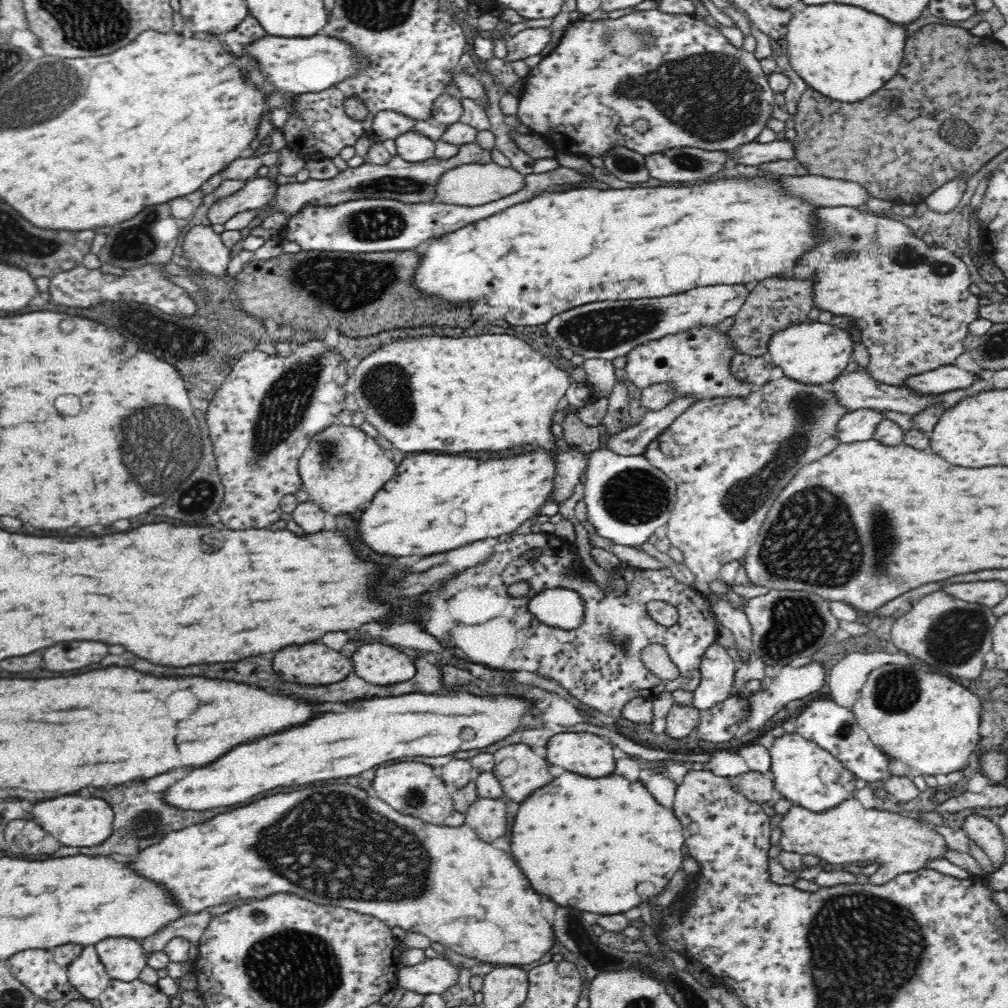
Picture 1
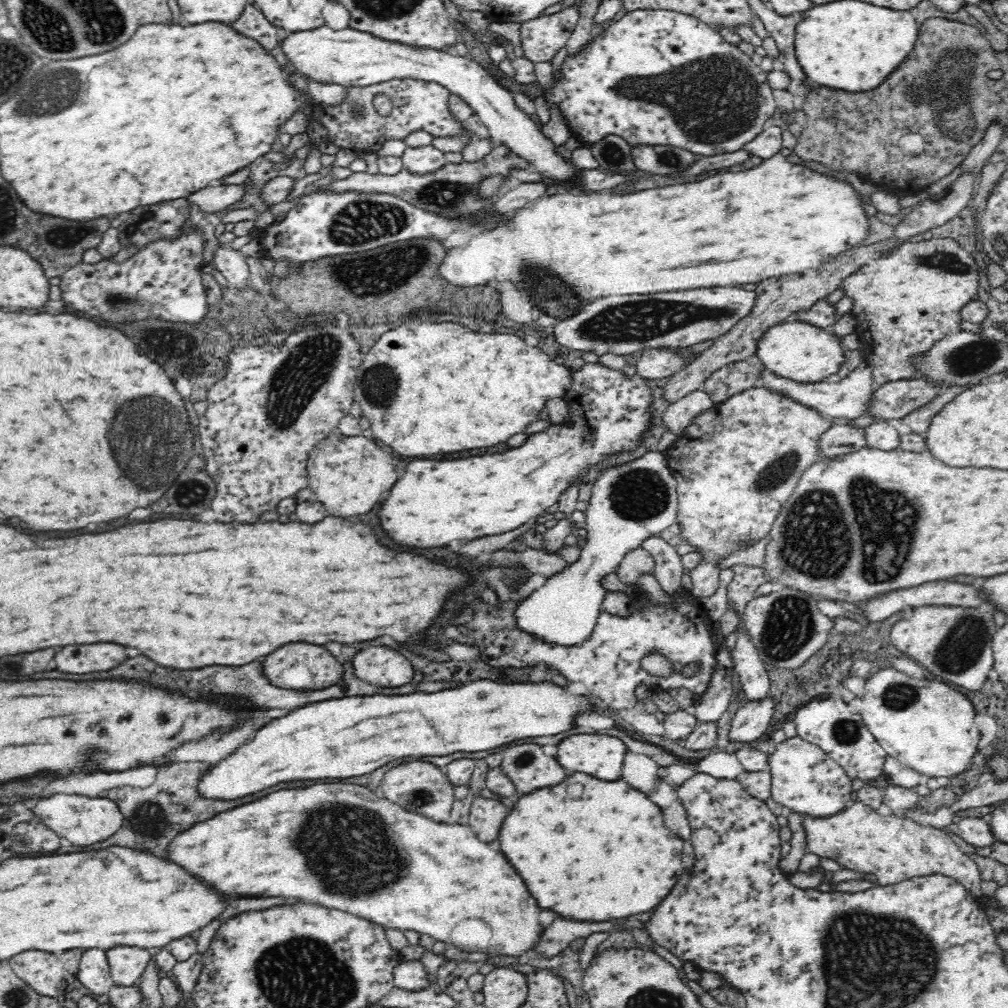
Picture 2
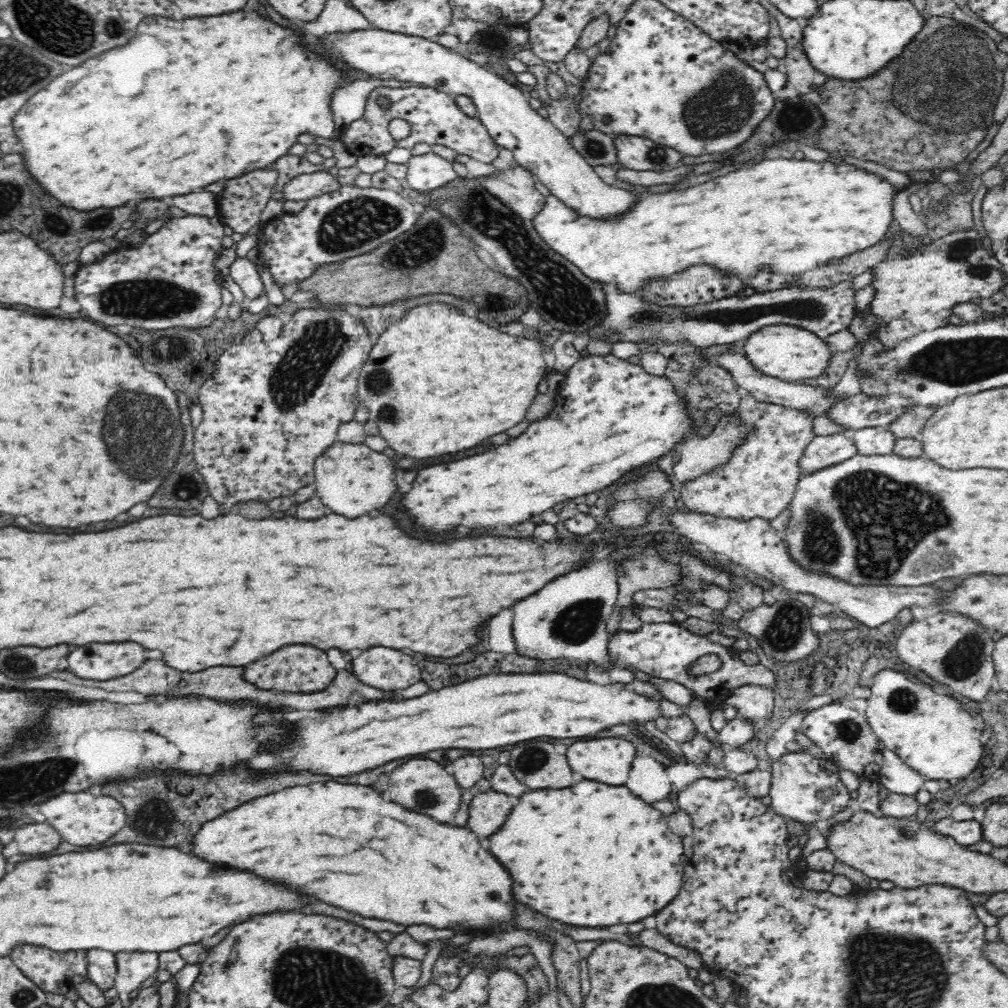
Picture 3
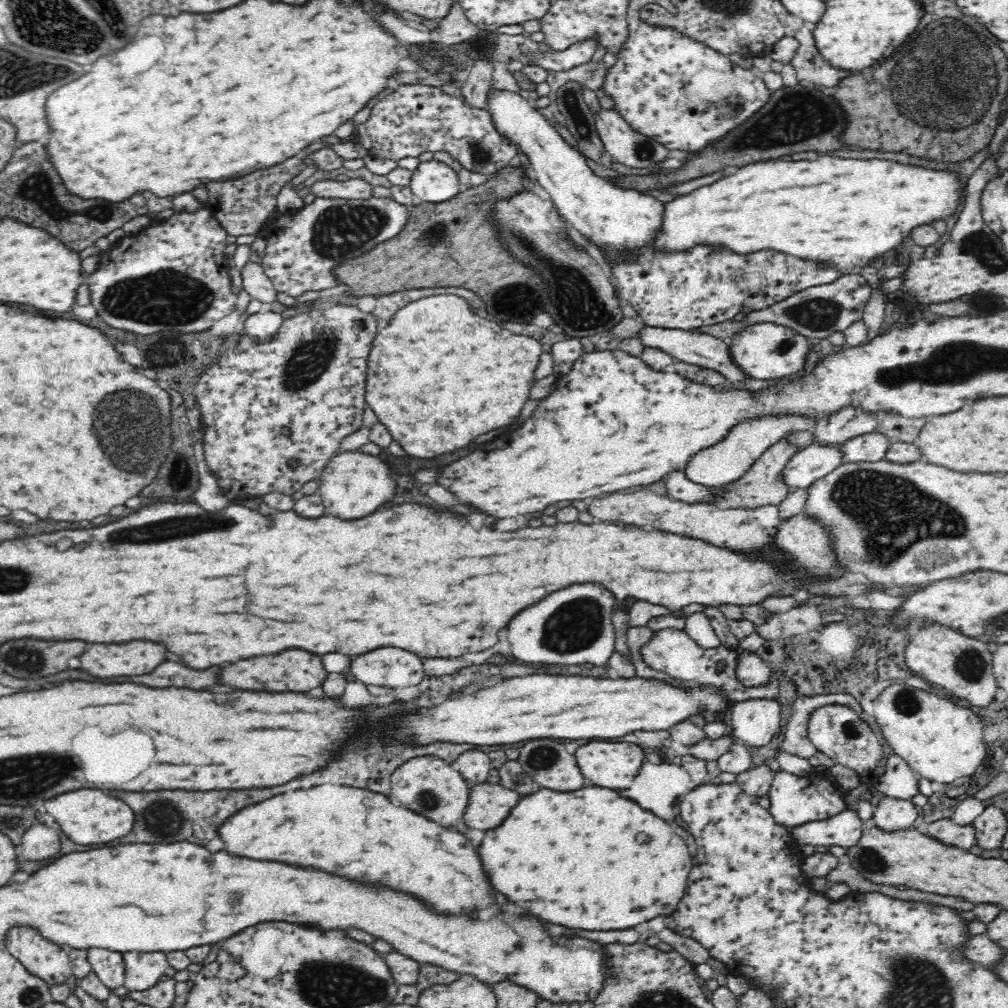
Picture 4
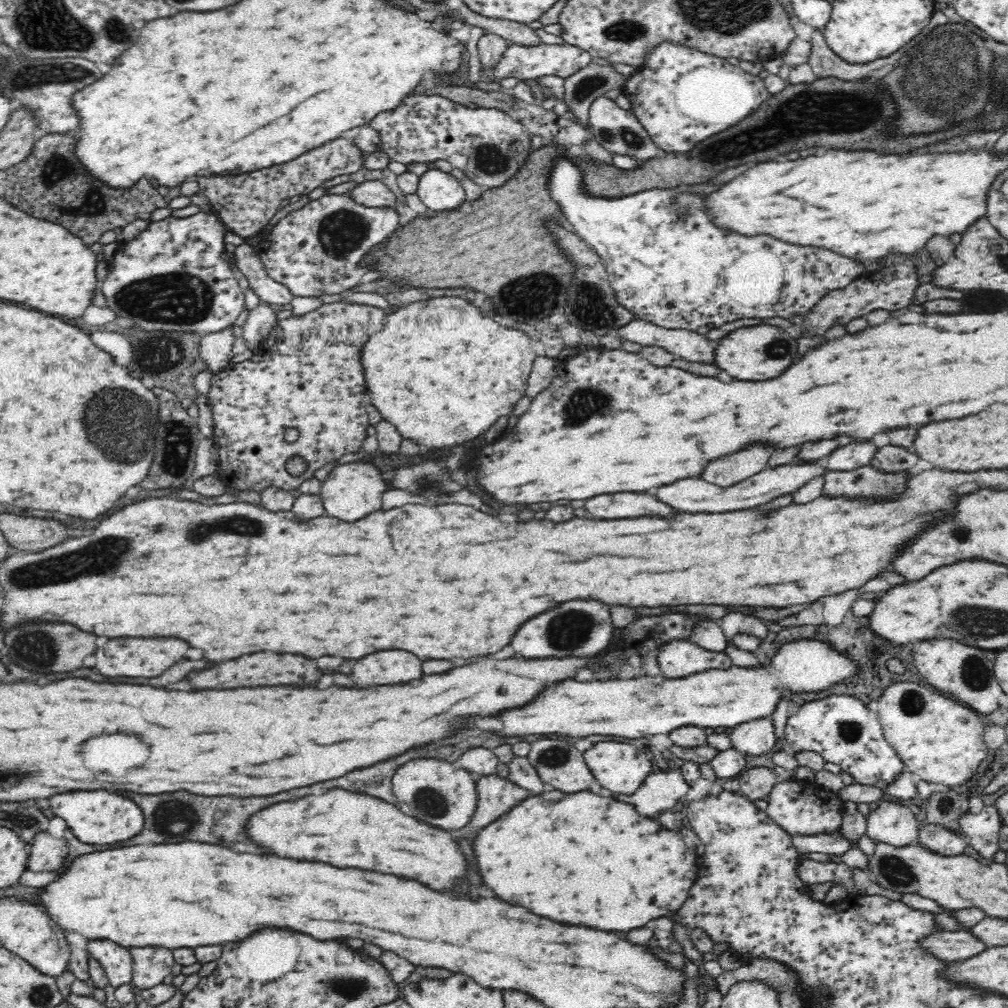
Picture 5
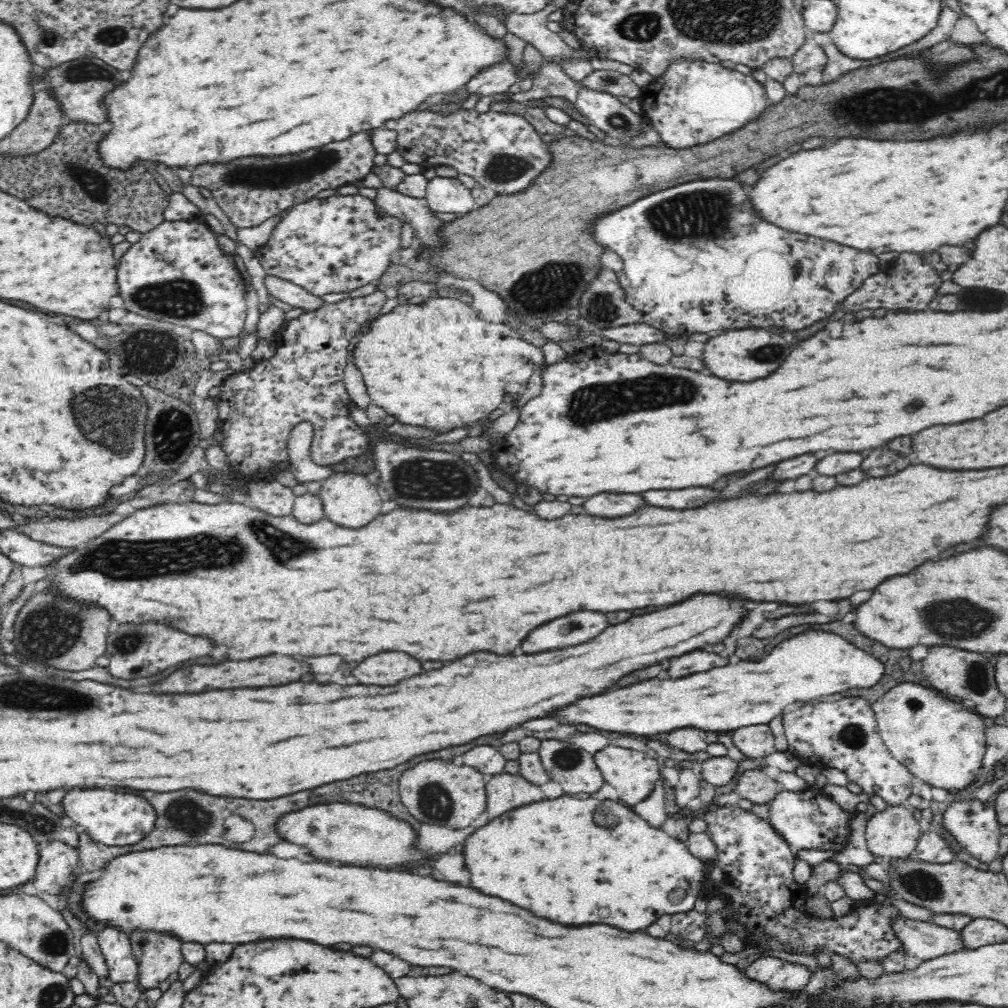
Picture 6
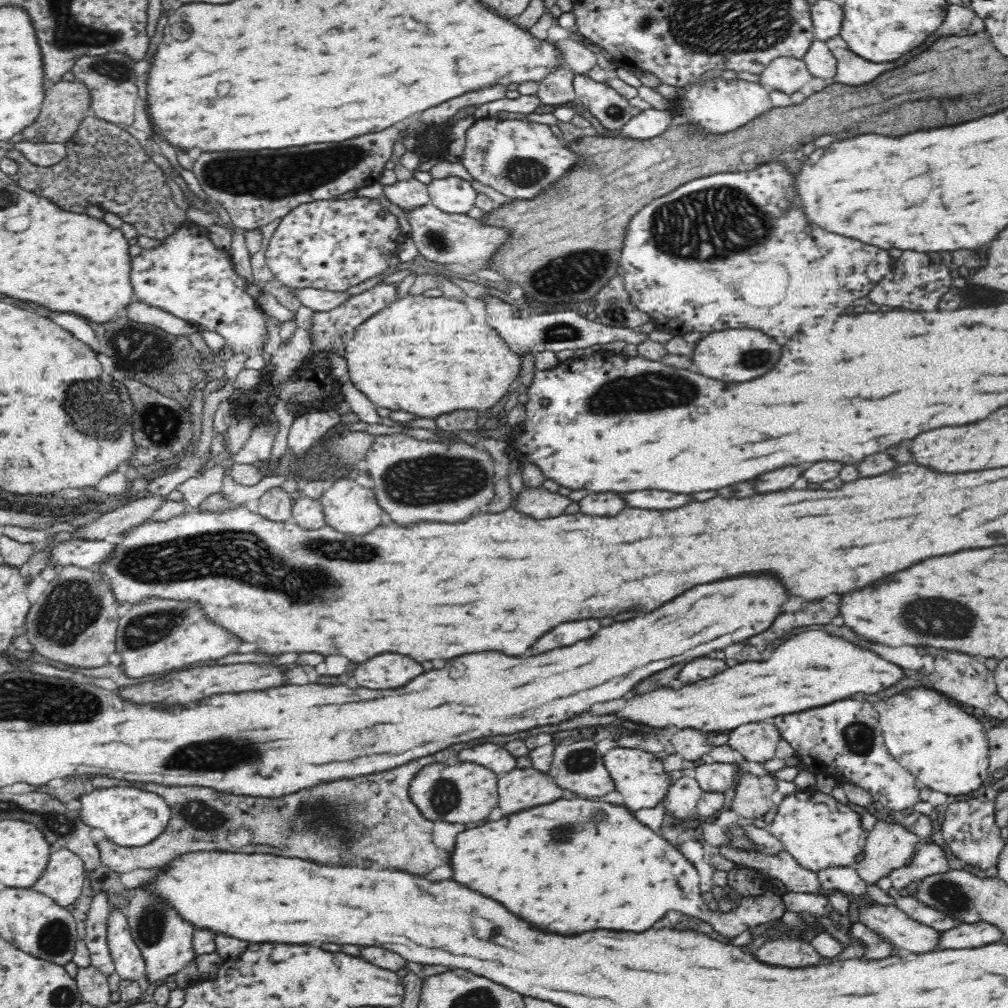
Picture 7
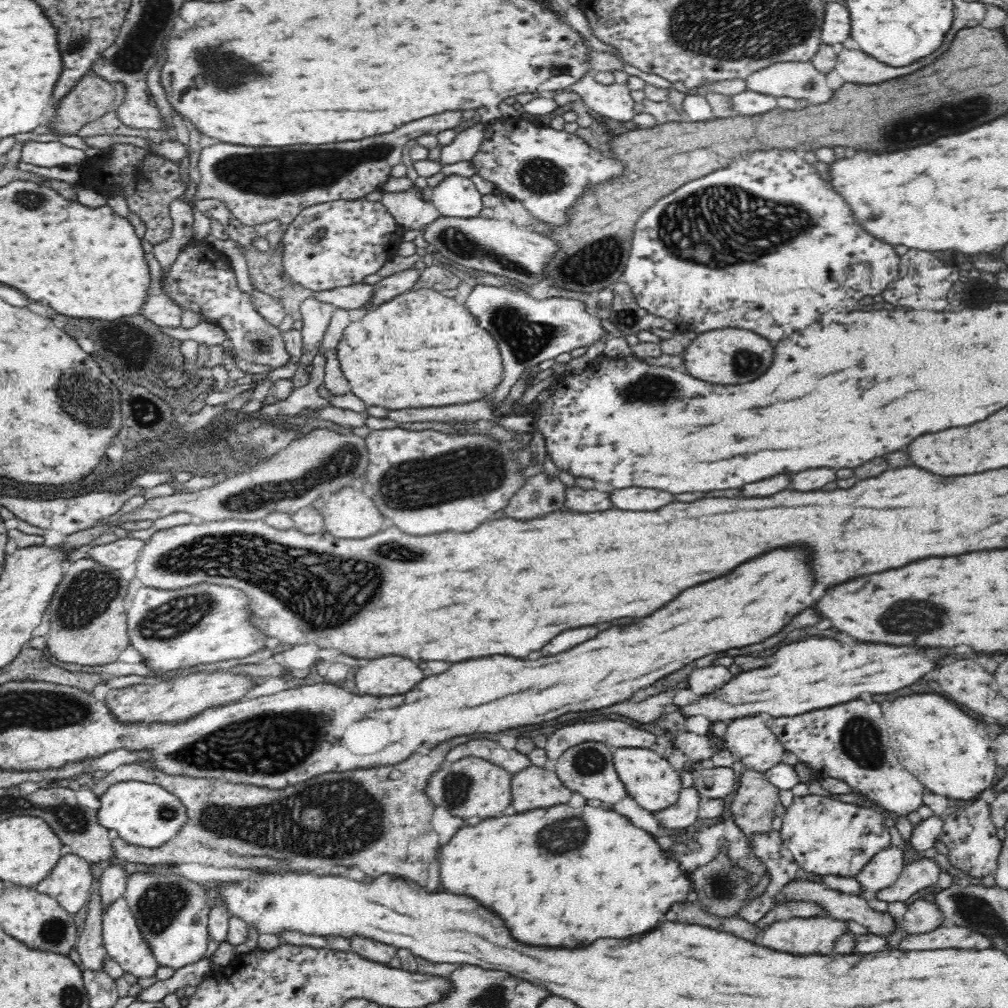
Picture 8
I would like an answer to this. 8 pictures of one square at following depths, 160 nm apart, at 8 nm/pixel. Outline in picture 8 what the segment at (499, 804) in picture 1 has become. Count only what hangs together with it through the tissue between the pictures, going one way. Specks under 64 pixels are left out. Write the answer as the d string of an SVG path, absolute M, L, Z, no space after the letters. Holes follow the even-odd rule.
M530 766L514 775L512 806L516 813L568 804L573 791L560 781L551 766Z

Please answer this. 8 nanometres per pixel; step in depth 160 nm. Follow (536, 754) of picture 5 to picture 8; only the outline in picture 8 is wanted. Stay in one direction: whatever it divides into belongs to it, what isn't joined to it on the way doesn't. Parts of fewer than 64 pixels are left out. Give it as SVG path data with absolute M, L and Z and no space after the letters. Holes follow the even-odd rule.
M582 742L566 750L564 755L550 766L569 790L584 796L588 803L599 803L610 808L628 797L626 784L620 779L619 772L616 772L616 768L614 768L616 750L616 746L603 742Z

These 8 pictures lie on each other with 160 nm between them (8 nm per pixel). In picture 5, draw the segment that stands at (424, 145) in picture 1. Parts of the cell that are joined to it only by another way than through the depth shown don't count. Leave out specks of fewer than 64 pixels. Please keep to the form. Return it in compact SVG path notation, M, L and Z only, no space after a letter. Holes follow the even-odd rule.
M437 168L428 169L420 176L416 193L425 205L435 212L454 212L467 202L460 181Z

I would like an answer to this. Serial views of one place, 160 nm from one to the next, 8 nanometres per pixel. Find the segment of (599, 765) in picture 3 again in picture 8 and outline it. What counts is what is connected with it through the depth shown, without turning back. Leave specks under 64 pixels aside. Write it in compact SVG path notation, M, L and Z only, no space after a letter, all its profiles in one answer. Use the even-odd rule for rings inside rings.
M617 748L614 760L619 776L626 784L628 796L650 812L661 811L678 802L682 788L682 776L666 758L648 748Z

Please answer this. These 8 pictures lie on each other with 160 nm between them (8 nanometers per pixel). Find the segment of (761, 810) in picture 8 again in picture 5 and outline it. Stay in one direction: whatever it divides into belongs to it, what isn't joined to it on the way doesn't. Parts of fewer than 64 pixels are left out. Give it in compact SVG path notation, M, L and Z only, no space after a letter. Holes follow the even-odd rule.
M763 767L750 768L738 777L741 795L752 801L766 799L779 782L773 769Z

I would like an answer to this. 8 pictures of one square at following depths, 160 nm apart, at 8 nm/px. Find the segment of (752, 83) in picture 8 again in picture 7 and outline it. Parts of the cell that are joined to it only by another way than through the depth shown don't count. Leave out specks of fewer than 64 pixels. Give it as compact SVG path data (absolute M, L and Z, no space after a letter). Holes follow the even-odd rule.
M790 57L771 60L759 75L758 82L764 88L769 91L779 90L789 95L800 92L814 78L804 59Z

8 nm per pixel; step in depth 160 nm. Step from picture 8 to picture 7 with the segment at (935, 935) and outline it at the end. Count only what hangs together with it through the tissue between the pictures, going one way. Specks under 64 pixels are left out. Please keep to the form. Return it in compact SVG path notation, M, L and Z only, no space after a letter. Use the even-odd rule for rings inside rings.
M984 922L978 924L959 923L954 928L942 931L937 940L937 948L972 948L972 946L986 946L1000 940L1000 932L996 926L986 926Z

